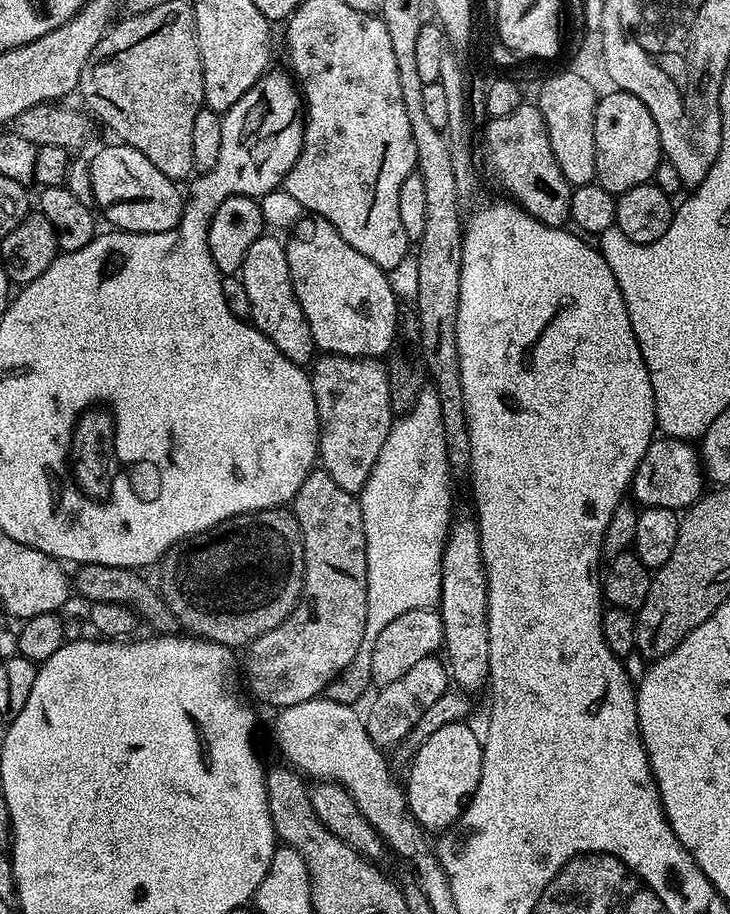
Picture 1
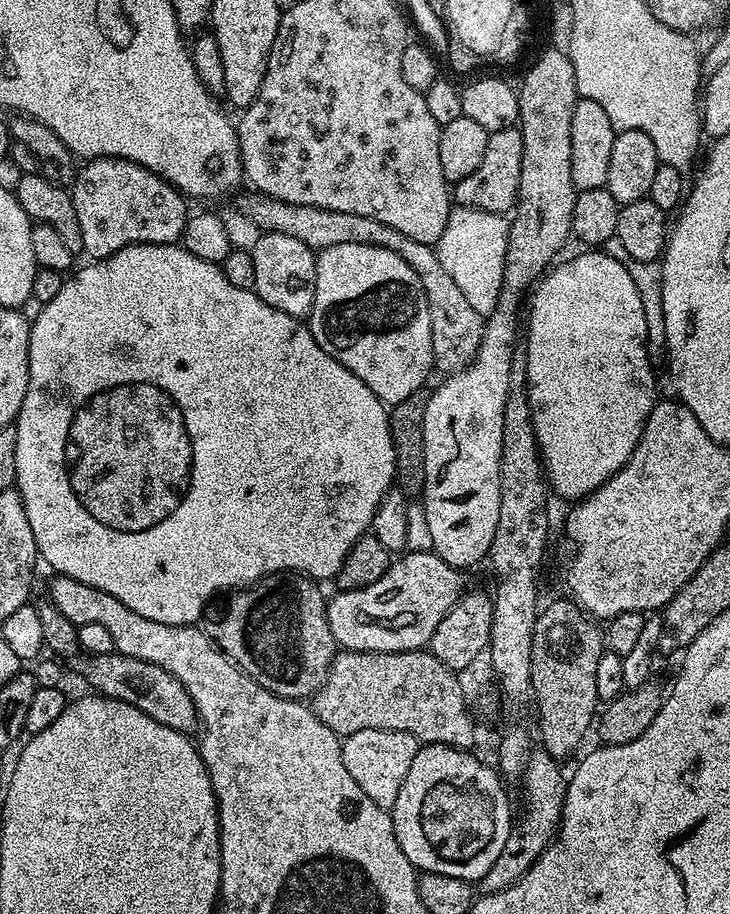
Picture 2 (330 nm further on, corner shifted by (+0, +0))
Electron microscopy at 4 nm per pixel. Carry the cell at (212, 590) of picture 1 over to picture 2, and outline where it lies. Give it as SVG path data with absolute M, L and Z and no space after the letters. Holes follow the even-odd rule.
M280 574L271 582L257 582L237 595L240 597L236 604L244 616L220 616L212 625L207 625L206 631L251 680L258 682L275 696L298 701L311 698L323 686L328 669L332 667L332 659L338 651L328 621L326 596L315 587L319 588L303 574Z

